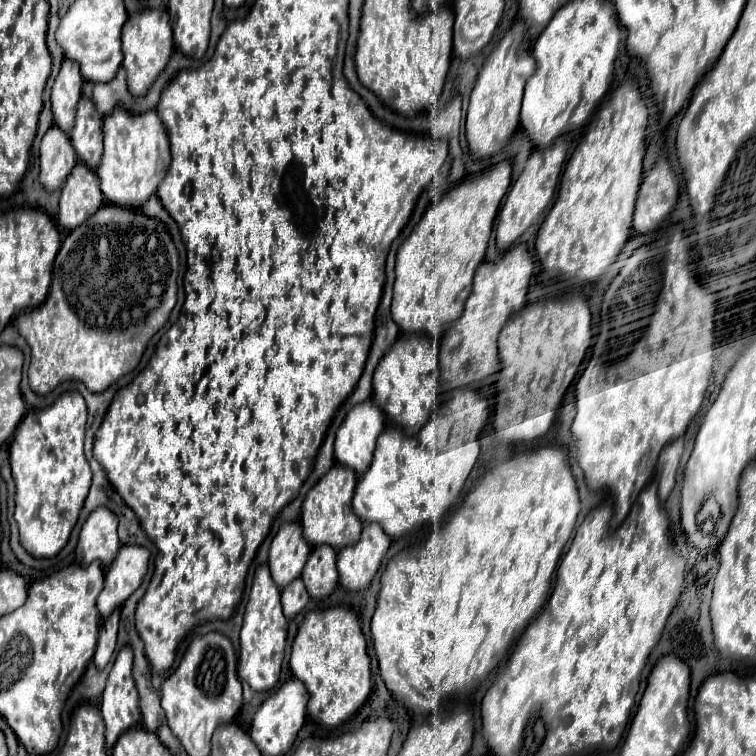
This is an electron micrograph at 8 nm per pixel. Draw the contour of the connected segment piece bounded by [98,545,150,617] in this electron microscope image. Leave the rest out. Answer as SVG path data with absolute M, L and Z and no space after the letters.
M122 545L120 553L106 567L104 589L98 595L98 611L102 617L108 617L118 609L140 585L146 567L148 567L148 549L140 545Z

